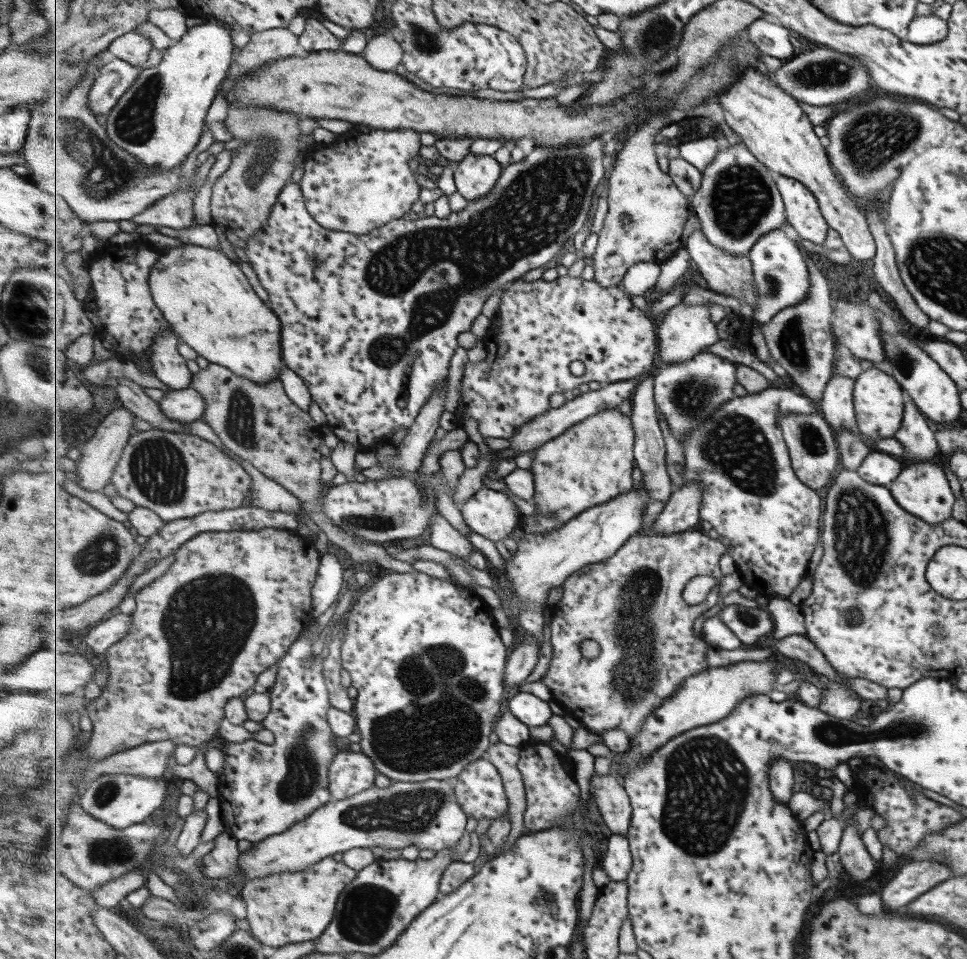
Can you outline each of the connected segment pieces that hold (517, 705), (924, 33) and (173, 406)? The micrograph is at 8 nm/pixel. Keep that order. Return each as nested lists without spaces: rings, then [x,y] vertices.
[[[517,692],[508,702],[511,711],[521,722],[529,726],[545,726],[553,716],[550,701],[541,700],[529,692]]]
[[[928,11],[925,16],[915,15],[907,29],[904,40],[912,44],[939,43],[947,35],[946,20],[937,17],[933,12]]]
[[[192,386],[185,390],[167,391],[160,401],[160,409],[176,421],[193,422],[203,419],[207,404]]]

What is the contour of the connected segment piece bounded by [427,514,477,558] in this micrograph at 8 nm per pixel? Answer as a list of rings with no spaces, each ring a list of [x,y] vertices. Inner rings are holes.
[[[441,514],[432,520],[432,528],[427,537],[428,544],[441,551],[450,553],[461,558],[468,558],[471,552],[477,552],[468,537],[455,528]]]

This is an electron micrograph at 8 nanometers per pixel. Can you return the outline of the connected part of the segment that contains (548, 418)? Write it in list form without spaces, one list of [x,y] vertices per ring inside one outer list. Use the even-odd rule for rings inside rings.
[[[645,375],[639,376],[639,378],[633,378],[633,380],[604,384],[600,389],[595,391],[584,389],[580,395],[573,397],[573,399],[567,401],[563,406],[552,408],[551,411],[535,417],[533,421],[529,421],[527,424],[521,426],[521,429],[517,429],[515,435],[509,439],[511,441],[511,450],[515,450],[515,454],[517,454],[536,449],[563,434],[569,427],[588,419],[599,413],[599,411],[613,409],[613,407],[621,407],[627,397],[633,398],[633,394],[635,394],[643,378],[645,378]]]

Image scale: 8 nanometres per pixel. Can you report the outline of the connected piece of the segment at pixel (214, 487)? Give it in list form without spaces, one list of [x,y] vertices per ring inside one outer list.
[[[159,429],[141,431],[129,439],[112,476],[115,488],[135,507],[153,510],[165,523],[181,518],[195,518],[207,511],[236,509],[245,505],[245,496],[254,487],[246,463],[237,455],[227,454],[213,442],[200,436]]]

